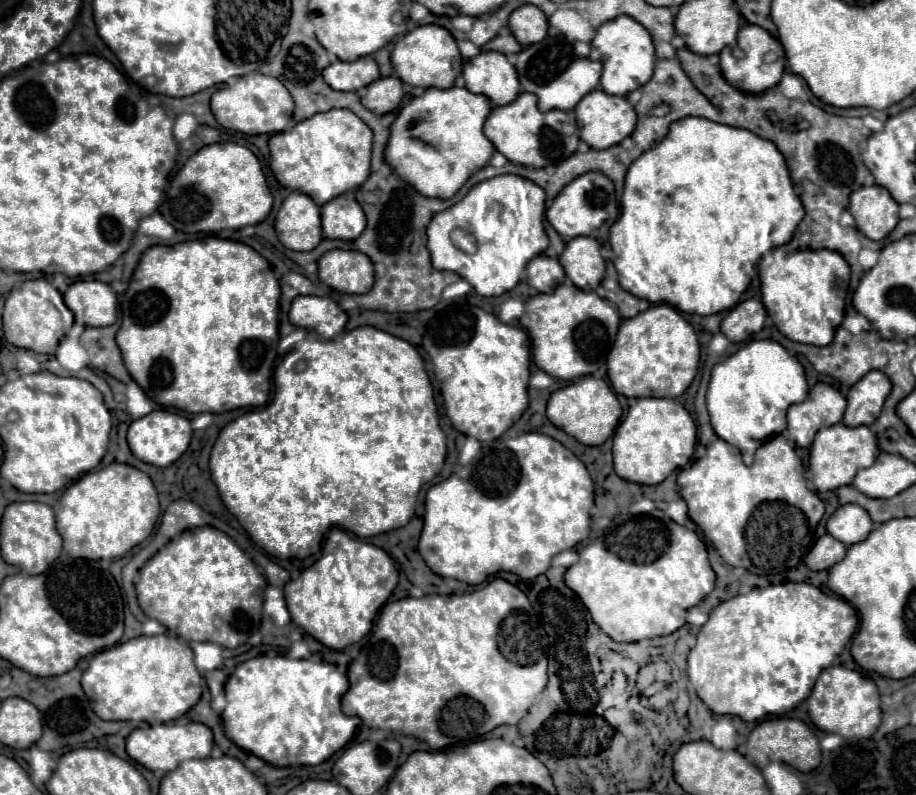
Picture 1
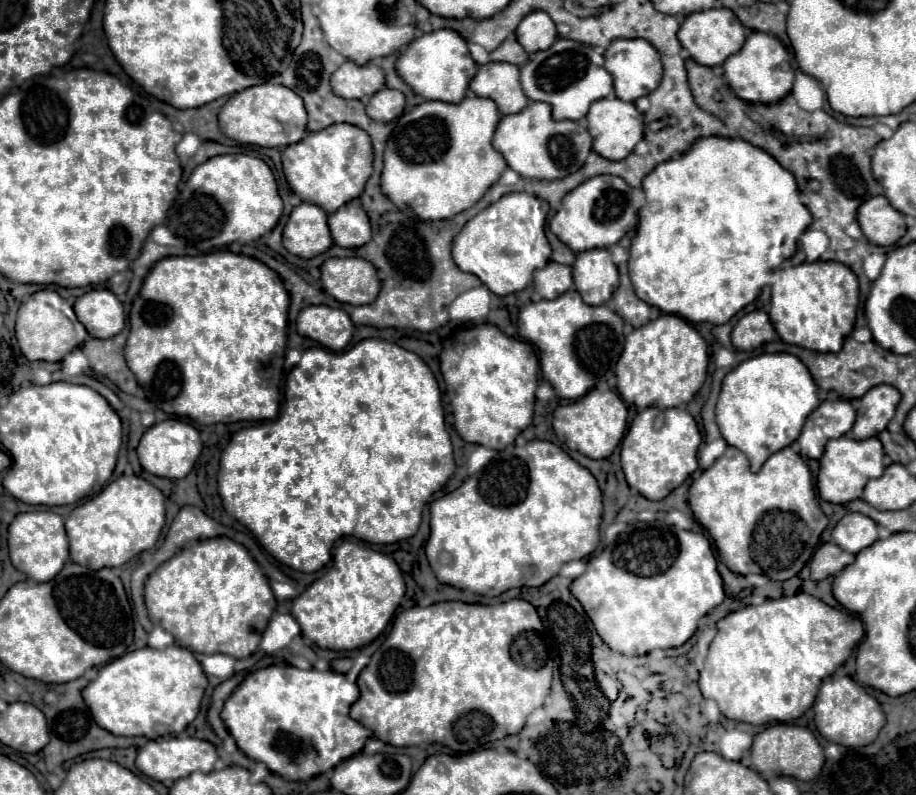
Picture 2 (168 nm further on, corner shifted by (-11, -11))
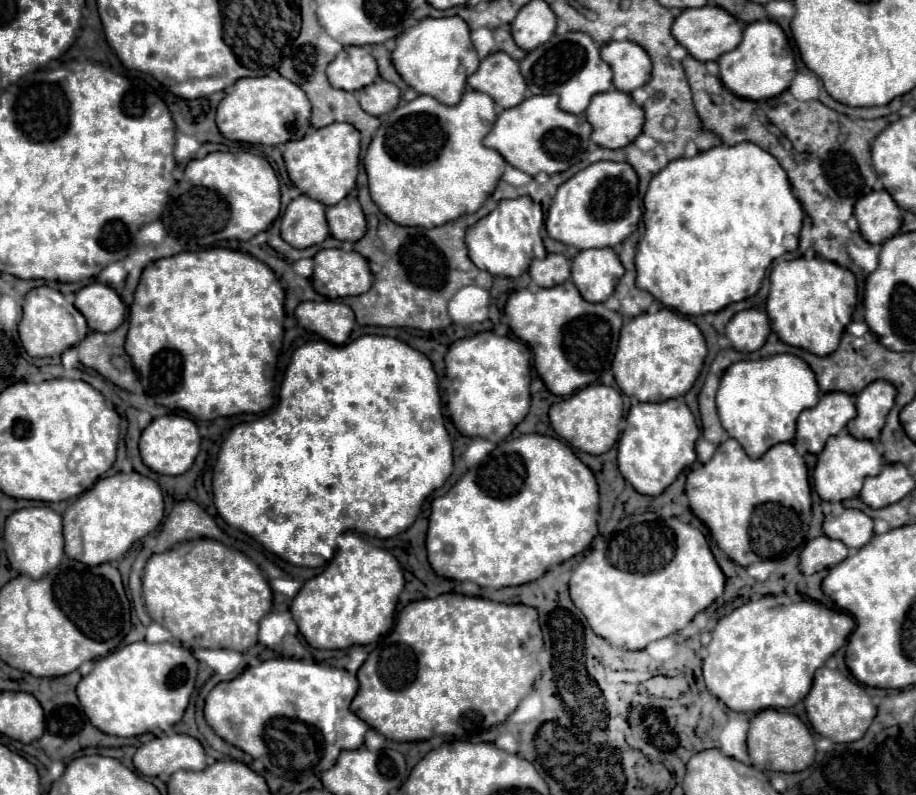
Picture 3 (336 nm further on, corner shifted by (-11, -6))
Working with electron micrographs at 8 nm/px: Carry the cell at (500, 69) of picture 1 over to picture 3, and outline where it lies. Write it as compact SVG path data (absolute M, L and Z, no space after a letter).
M491 53L485 57L479 69L467 77L467 85L491 95L503 109L519 105L527 91L527 85L519 73L519 63L507 53Z

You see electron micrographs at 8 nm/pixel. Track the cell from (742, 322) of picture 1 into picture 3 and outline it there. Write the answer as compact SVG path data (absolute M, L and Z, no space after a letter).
M747 309L737 313L727 323L727 331L725 331L733 349L743 353L757 351L769 337L769 333L771 333L771 327L769 327L767 313L759 309Z

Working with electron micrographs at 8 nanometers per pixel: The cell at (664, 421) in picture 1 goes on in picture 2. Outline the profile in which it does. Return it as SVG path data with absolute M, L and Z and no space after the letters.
M647 408L635 416L621 444L621 466L625 480L647 500L663 500L697 470L697 448L701 434L693 416L683 408Z

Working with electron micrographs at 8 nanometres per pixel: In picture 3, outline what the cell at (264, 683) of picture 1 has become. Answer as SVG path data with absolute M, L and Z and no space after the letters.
M275 657L245 669L233 681L219 683L205 701L205 719L219 737L227 739L227 743L243 749L253 759L261 759L269 773L295 779L299 775L315 773L317 769L327 771L335 765L335 759L343 749L359 749L363 745L369 727L349 711L349 703L357 689L357 679L345 669L335 669L314 660Z

